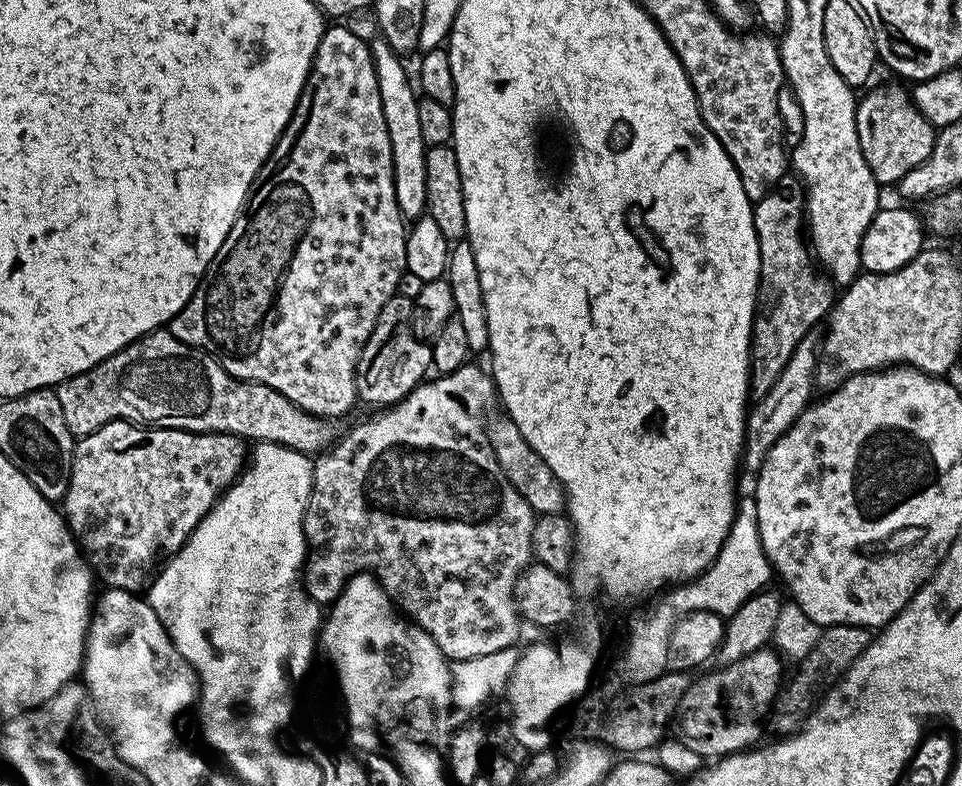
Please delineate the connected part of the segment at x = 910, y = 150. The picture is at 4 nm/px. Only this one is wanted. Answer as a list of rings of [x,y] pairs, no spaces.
[[[888,84],[885,88],[876,88],[865,96],[859,97],[856,106],[856,129],[866,166],[874,174],[877,184],[895,185],[914,166],[926,162],[930,150],[936,141],[937,129],[916,109],[909,89]]]

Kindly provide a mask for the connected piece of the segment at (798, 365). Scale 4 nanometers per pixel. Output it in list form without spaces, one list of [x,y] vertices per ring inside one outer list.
[[[819,331],[807,332],[802,342],[798,342],[794,354],[790,354],[790,362],[786,362],[786,370],[782,370],[778,382],[774,382],[774,386],[770,386],[770,390],[766,390],[766,394],[755,401],[756,409],[754,404],[747,413],[742,453],[743,471],[746,470],[749,474],[759,472],[766,454],[770,454],[770,446],[774,446],[774,442],[778,442],[782,434],[791,430],[796,419],[812,403],[816,388],[816,357],[821,343],[822,336]]]

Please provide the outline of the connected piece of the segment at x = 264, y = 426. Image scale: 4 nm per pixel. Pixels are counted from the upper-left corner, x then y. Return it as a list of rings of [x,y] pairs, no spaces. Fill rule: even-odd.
[[[170,330],[139,336],[90,370],[55,385],[54,391],[62,405],[62,418],[76,438],[89,436],[112,420],[130,420],[137,426],[229,432],[248,442],[281,444],[305,454],[319,454],[338,436],[331,419],[294,406],[290,398],[270,386],[231,376],[209,352],[182,343]]]

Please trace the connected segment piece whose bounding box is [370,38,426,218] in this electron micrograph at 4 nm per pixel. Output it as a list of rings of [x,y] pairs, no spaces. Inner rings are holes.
[[[383,38],[370,44],[372,65],[378,78],[378,92],[382,94],[382,114],[386,114],[386,130],[390,130],[390,150],[394,154],[394,186],[400,212],[406,218],[419,218],[426,212],[426,145],[422,138],[422,125],[418,123],[417,89],[408,81],[405,61],[397,55]]]

